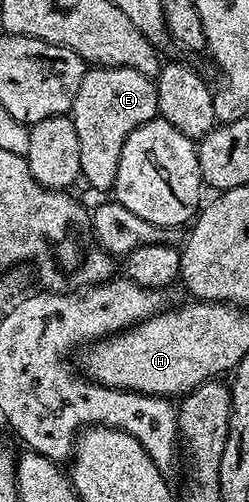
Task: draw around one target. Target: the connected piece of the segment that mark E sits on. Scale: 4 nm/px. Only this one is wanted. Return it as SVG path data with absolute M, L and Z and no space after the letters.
M97 65L88 68L81 79L81 87L77 87L77 99L73 99L69 116L73 127L77 127L82 180L87 180L95 189L114 190L117 165L121 163L121 147L125 147L125 139L129 139L137 127L159 116L155 81L141 71L133 71L133 67Z

